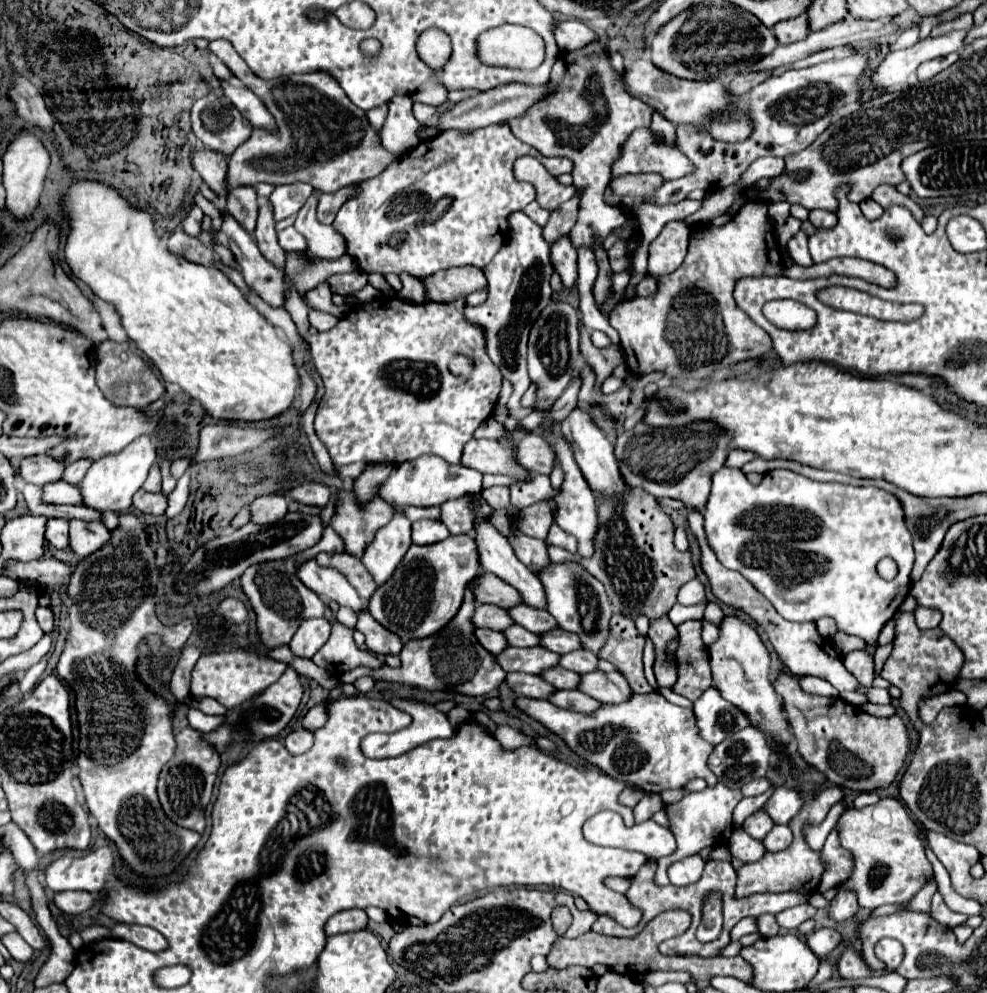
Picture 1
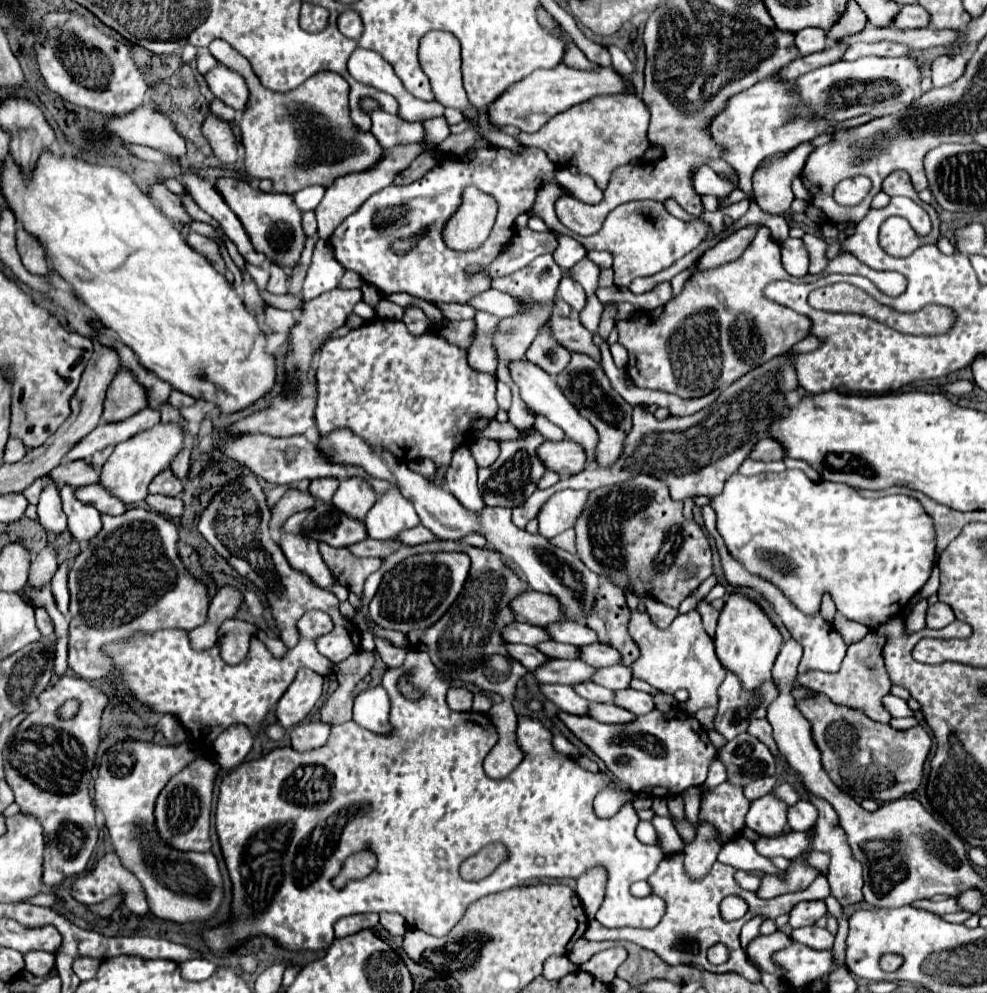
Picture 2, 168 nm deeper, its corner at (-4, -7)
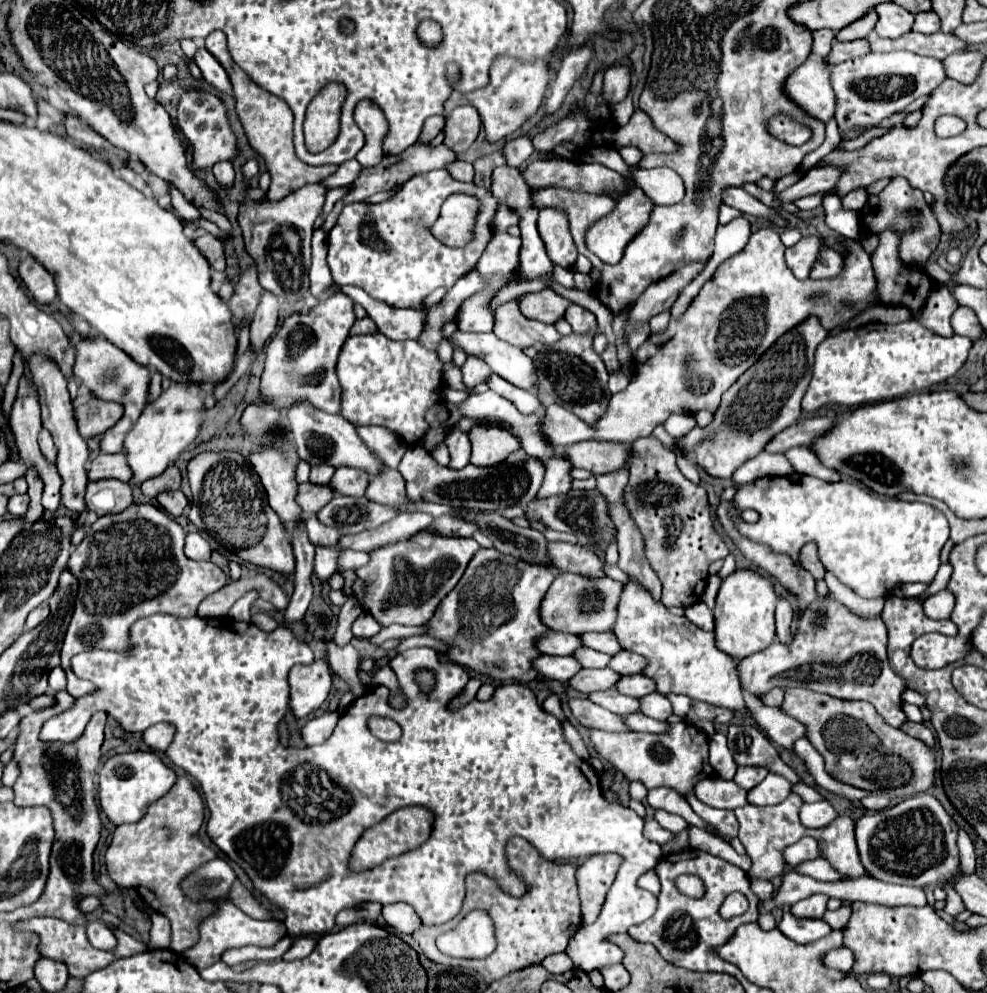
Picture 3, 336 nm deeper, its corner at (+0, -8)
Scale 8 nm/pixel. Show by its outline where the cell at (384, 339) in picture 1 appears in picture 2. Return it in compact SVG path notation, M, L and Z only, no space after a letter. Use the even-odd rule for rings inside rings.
M375 317L367 323L363 323L361 327L349 331L343 337L331 337L323 343L321 351L319 351L319 369L317 369L317 391L319 391L319 399L317 399L317 409L315 409L315 423L319 429L321 437L327 437L329 433L337 431L337 429L351 429L357 437L363 437L371 447L381 447L387 449L391 455L395 455L399 461L403 463L411 463L411 461L419 461L419 459L431 459L435 465L439 467L449 467L453 453L461 447L467 445L465 437L469 433L469 429L475 425L477 419L495 419L497 415L497 401L495 401L495 389L497 389L497 377L493 373L483 373L473 369L467 363L467 349L459 347L459 345L451 345L443 335L439 335L437 331L427 331L423 335L413 335L407 331L407 325L403 321L397 319L383 319L383 317Z

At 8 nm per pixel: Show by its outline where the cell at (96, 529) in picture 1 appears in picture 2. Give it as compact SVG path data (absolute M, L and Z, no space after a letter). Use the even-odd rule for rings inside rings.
M63 487L61 489L61 499L63 499L63 513L69 519L69 533L77 543L87 543L93 537L99 535L103 529L101 515L95 507L81 503L73 495L73 487Z

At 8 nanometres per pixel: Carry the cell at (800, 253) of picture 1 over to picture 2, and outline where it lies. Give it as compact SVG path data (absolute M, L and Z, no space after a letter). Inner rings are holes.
M805 235L803 243L809 251L809 261L811 261L809 263L809 273L821 273L827 267L827 259L825 259L827 243L821 237L815 237L815 235Z

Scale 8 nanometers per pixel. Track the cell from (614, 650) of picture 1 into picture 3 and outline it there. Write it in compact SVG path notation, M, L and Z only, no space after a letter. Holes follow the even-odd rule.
M549 542L553 564L559 566L563 572L573 574L587 574L587 576L603 576L601 562L593 554L593 550L581 546L581 544L569 544L569 542Z

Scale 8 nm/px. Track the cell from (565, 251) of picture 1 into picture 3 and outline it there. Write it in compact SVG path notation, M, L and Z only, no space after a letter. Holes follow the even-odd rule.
M573 304L571 310L567 310L567 318L565 318L575 334L597 334L597 318L583 306Z

